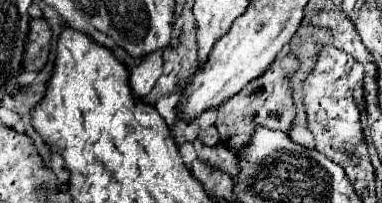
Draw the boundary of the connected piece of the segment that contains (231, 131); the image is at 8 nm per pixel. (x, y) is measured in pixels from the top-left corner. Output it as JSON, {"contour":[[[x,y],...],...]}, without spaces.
{"contour":[[[282,51],[262,77],[250,81],[250,85],[246,85],[242,93],[234,95],[232,99],[220,105],[216,127],[224,145],[228,145],[230,149],[242,147],[252,135],[254,129],[252,125],[266,125],[270,129],[280,129],[288,133],[292,119],[296,115],[292,105],[292,91],[290,91],[290,77],[294,75],[296,69],[298,69],[298,59],[292,53]]]}

